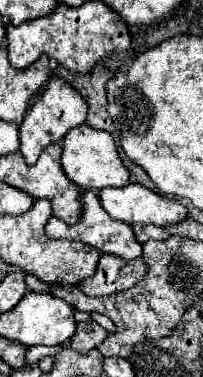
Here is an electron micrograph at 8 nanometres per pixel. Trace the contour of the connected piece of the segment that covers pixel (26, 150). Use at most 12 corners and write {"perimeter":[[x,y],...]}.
{"perimeter":[[49,78],[21,126],[21,154],[35,164],[87,118],[87,102]]}

